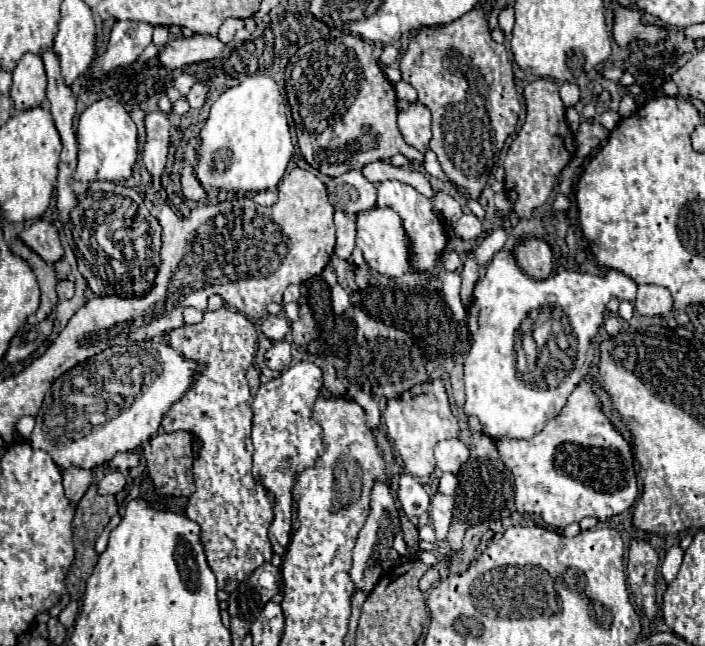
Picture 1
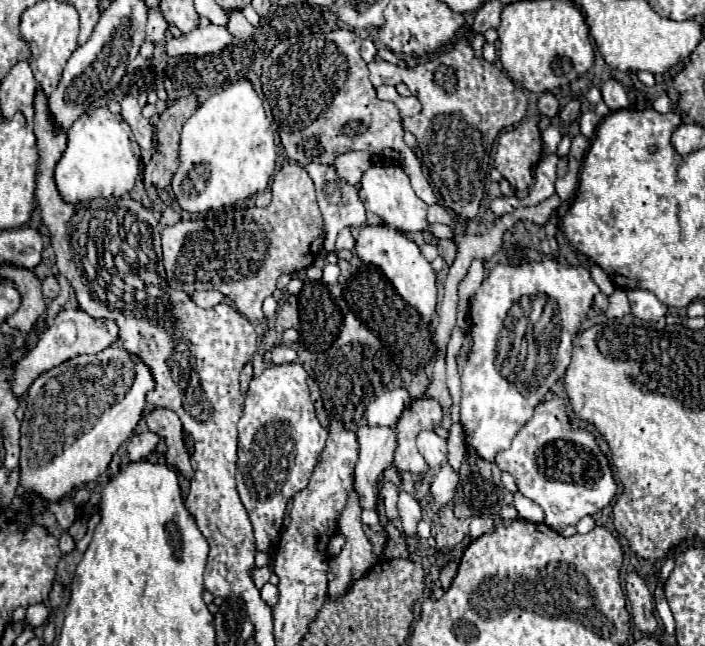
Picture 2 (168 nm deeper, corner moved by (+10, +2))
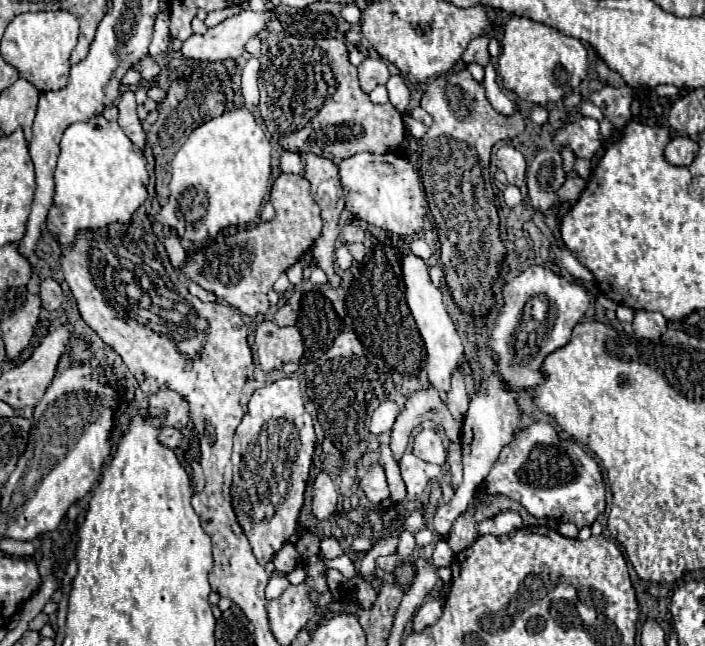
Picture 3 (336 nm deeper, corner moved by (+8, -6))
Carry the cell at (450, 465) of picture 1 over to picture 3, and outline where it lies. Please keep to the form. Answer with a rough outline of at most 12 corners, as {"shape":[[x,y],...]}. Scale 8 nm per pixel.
{"shape":[[419,431],[413,441],[413,455],[443,467],[447,451],[441,435]]}

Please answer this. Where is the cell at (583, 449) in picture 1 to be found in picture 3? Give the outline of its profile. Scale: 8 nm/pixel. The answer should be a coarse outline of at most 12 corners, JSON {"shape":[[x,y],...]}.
{"shape":[[555,427],[515,435],[485,489],[579,529],[605,511],[597,461]]}

